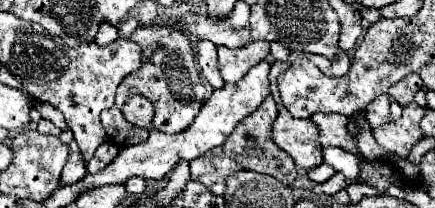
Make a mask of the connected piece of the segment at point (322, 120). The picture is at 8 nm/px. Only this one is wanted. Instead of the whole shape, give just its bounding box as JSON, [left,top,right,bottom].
[310,112,358,154]

